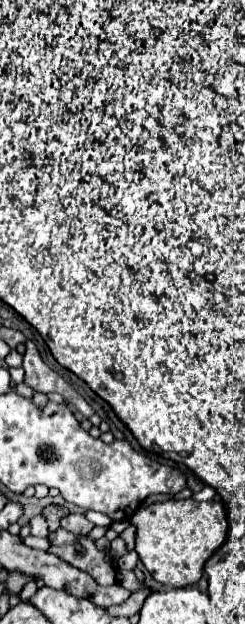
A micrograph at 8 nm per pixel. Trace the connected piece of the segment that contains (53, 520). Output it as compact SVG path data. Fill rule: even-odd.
M47 505L47 507L41 511L41 515L47 519L49 533L55 533L55 531L61 527L59 521L61 521L61 517L65 517L67 514L69 514L67 507L61 507L61 505Z

